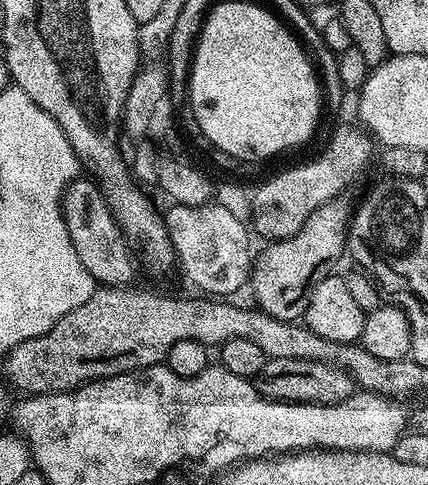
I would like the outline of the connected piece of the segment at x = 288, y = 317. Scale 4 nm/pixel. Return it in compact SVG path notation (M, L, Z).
M337 197L332 202L322 205L294 233L285 239L278 239L267 244L264 252L257 254L250 276L250 291L256 294L255 306L270 317L278 317L291 323L303 320L310 293L318 281L333 274L336 262L346 251L348 220L350 207Z

